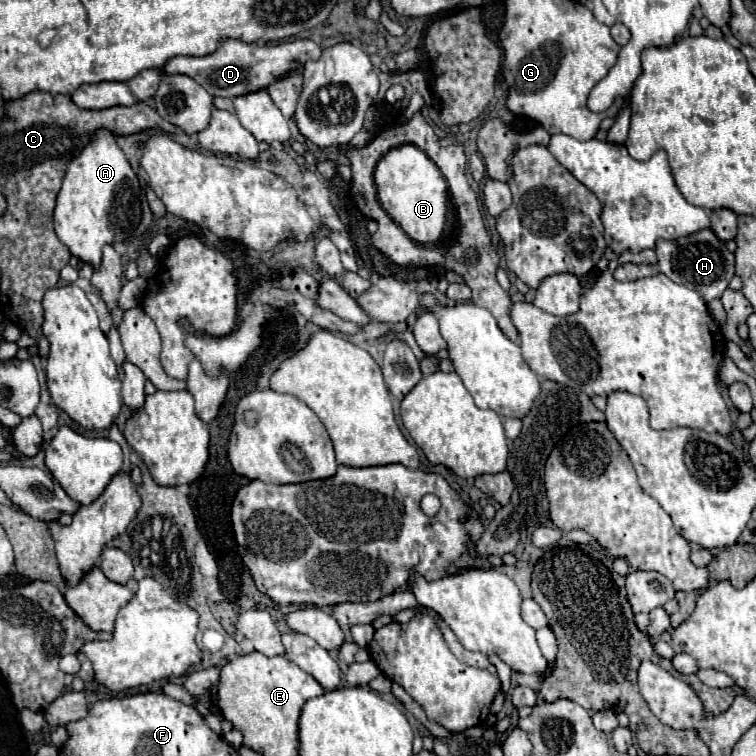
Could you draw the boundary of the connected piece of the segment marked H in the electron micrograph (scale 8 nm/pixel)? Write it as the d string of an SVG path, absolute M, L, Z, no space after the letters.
M709 228L677 240L659 240L655 252L659 258L659 270L673 282L697 290L705 302L721 298L735 274L735 256Z

